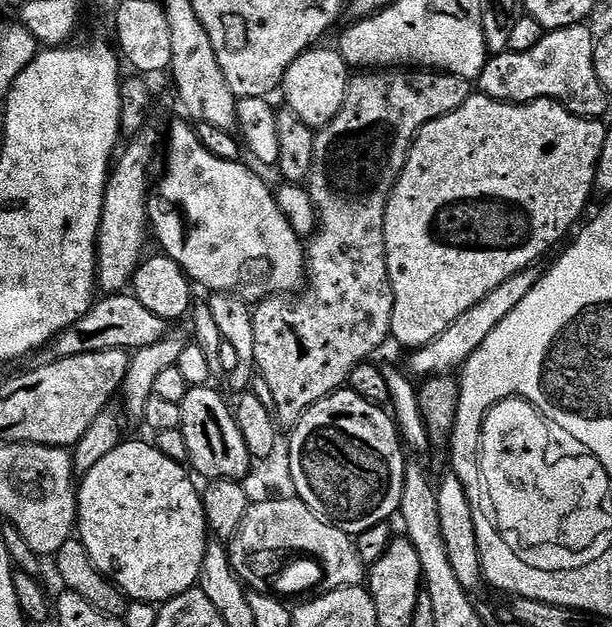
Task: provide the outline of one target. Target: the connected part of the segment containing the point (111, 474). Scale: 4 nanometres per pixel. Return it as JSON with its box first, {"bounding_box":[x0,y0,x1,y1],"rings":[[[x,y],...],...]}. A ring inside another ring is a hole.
{"bounding_box":[75,439,211,606],"rings":[[[129,439],[122,440],[121,444],[115,447],[115,451],[103,455],[103,459],[99,459],[99,463],[95,463],[95,467],[80,478],[77,490],[77,524],[75,526],[79,540],[87,547],[87,555],[91,555],[99,572],[105,574],[114,585],[118,585],[130,602],[147,601],[151,605],[160,606],[172,597],[188,593],[200,582],[205,552],[208,551],[211,544],[211,534],[209,524],[205,521],[205,503],[202,494],[199,489],[197,493],[192,479],[194,480],[185,465],[167,459],[167,455],[163,455],[163,451],[159,451],[156,444],[149,442],[148,445],[145,441],[129,441]]]}

